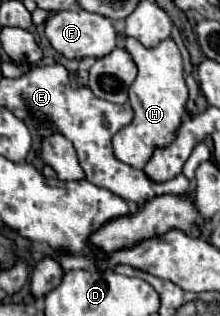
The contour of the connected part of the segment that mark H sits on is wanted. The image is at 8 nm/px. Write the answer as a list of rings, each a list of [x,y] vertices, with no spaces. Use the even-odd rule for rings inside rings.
[[[126,38],[124,44],[138,66],[138,76],[132,82],[130,96],[128,96],[128,102],[134,110],[134,118],[128,126],[116,132],[112,144],[114,144],[114,154],[120,162],[132,168],[144,168],[156,148],[166,148],[174,140],[176,130],[180,128],[186,116],[188,88],[184,82],[182,56],[172,38],[166,38],[164,42],[160,42],[160,46],[150,50],[144,48],[134,38]]]

